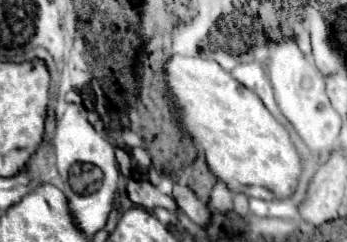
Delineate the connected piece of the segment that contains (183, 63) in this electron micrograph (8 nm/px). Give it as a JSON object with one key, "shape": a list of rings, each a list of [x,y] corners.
{"shape":[[[173,54],[165,64],[165,78],[167,90],[179,108],[179,128],[191,136],[197,150],[205,154],[207,166],[217,180],[227,184],[231,192],[263,200],[293,194],[301,174],[301,158],[287,130],[269,116],[271,112],[255,92],[237,82],[215,60],[203,56],[187,58]]]}

